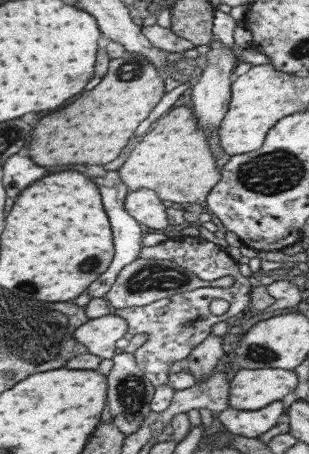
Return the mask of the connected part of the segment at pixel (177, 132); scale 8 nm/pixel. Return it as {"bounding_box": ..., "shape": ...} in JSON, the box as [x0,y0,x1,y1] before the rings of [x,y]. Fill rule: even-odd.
{"bounding_box":[120,105,220,212],"shape":[[[177,105],[152,123],[150,130],[132,148],[120,174],[130,191],[150,188],[167,204],[199,204],[208,212],[206,195],[220,178],[214,164],[216,162],[206,144],[206,136],[197,127],[195,116],[184,105]]]}

